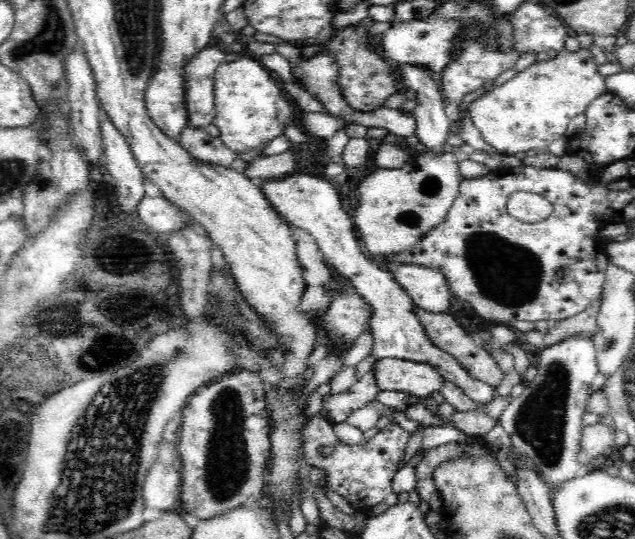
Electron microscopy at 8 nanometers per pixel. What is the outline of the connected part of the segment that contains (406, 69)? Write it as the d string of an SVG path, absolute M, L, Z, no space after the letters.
M395 64L397 76L403 86L402 89L414 91L417 101L413 116L416 120L416 137L427 147L427 152L432 154L441 154L445 152L442 145L447 142L449 130L452 128L450 118L446 115L445 104L443 103L442 94L438 89L438 84L432 78L432 70L426 66L418 64Z

